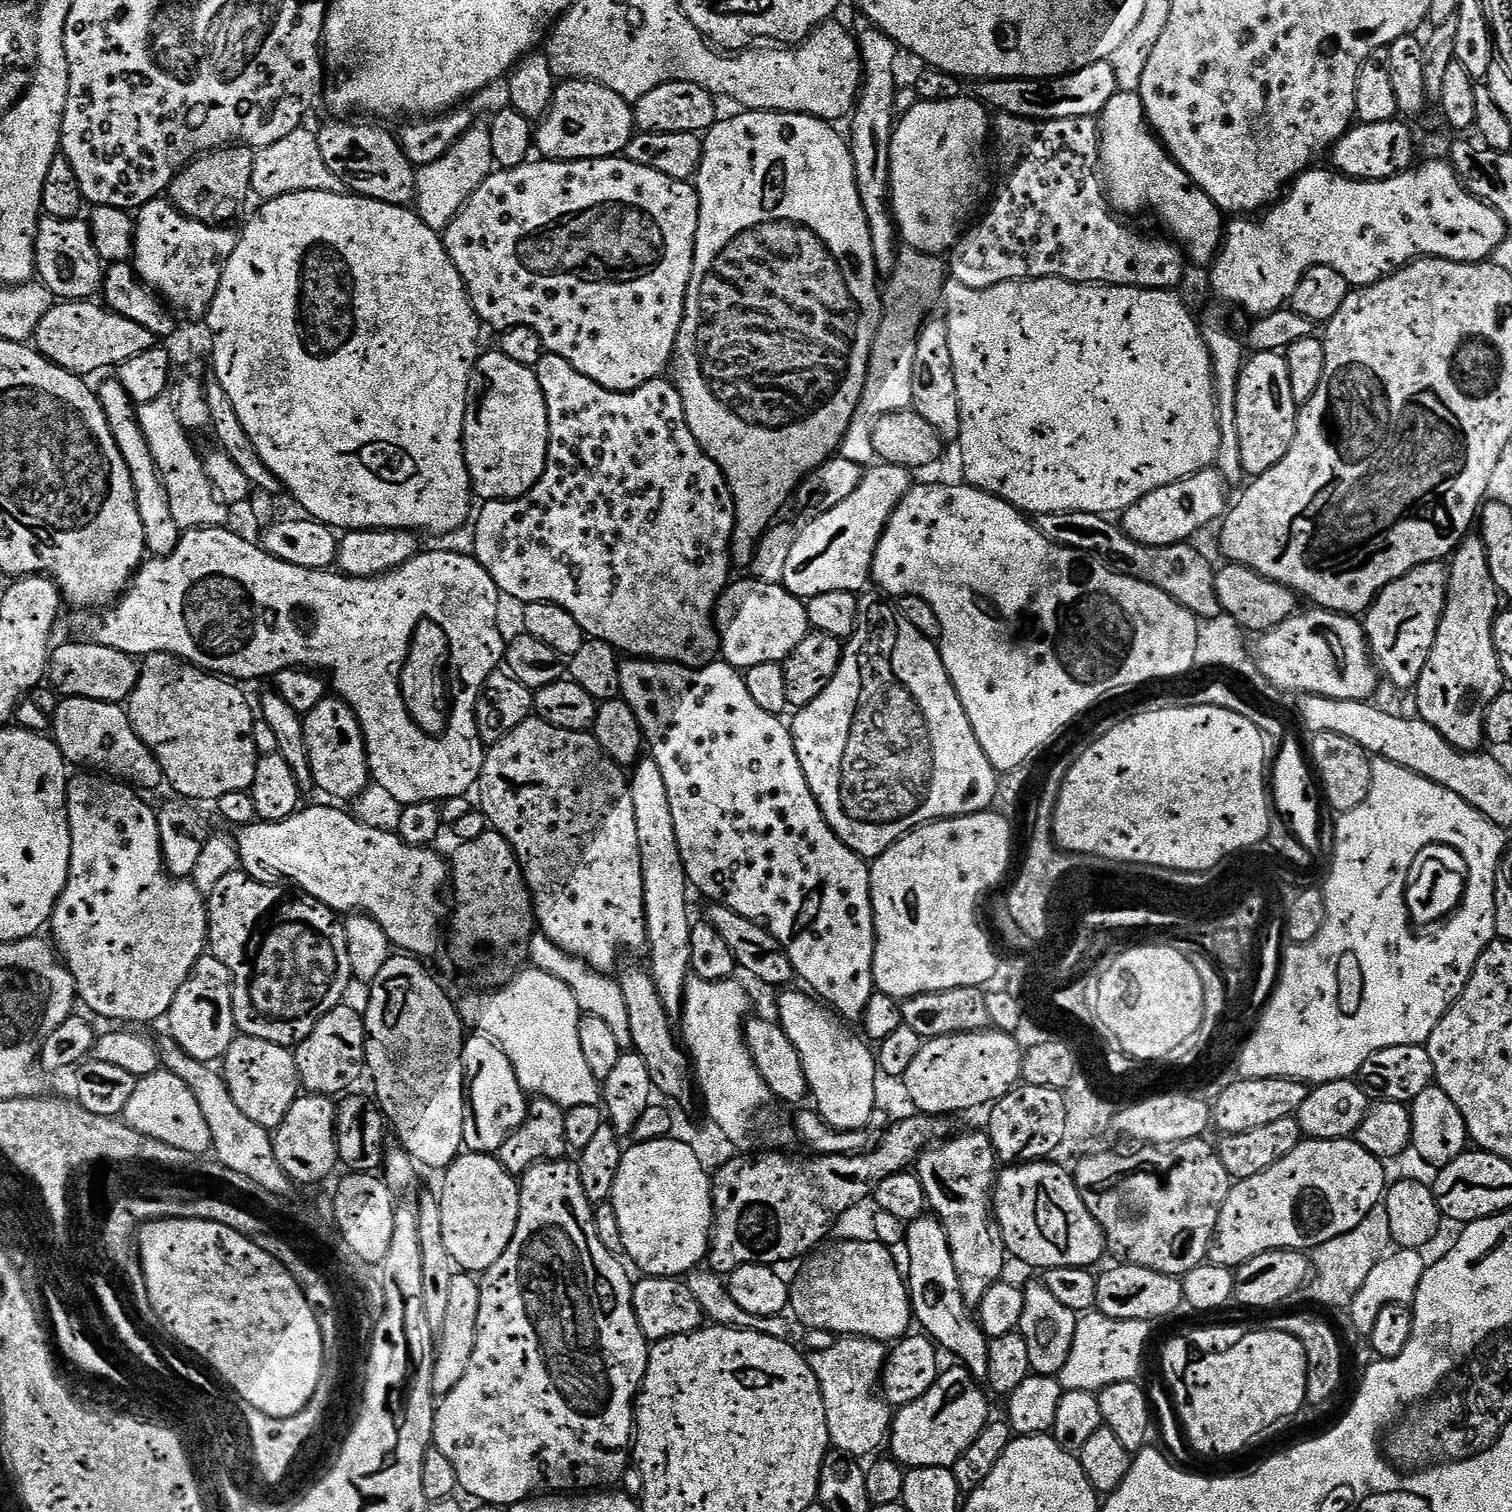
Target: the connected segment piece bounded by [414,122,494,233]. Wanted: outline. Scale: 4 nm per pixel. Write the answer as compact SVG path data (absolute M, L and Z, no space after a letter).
M473 123L461 132L446 154L442 154L442 158L416 168L414 211L422 218L422 222L426 222L426 226L430 226L430 230L443 233L493 168L488 124Z

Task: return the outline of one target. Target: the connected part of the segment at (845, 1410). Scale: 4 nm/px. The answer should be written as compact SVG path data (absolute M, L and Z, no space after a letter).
M846 1336L837 1339L837 1344L829 1348L820 1348L813 1356L807 1357L809 1366L818 1378L818 1386L822 1394L822 1402L826 1406L826 1426L828 1427L829 1445L837 1452L853 1458L871 1457L880 1447L885 1447L886 1437L894 1415L887 1400L878 1391L878 1381L884 1366L886 1348L881 1341L867 1340L864 1336Z

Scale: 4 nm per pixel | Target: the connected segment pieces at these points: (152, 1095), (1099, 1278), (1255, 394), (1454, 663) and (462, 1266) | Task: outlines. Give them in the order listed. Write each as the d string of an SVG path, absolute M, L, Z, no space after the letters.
M167 1070L137 1079L136 1089L134 1094L130 1094L130 1102L126 1102L122 1119L134 1130L150 1138L158 1138L158 1142L166 1142L166 1146L178 1146L178 1150L186 1150L195 1156L204 1156L212 1142L206 1118L202 1118L202 1110L198 1110L198 1098L194 1098L190 1086L186 1086L182 1078Z
M1117 1263L1115 1267L1096 1276L1095 1311L1119 1320L1155 1322L1184 1304L1184 1286L1177 1277L1167 1276L1158 1270L1146 1270L1133 1264Z
M1257 352L1249 355L1240 369L1238 378L1238 442L1242 446L1242 466L1249 477L1255 478L1266 474L1270 466L1274 466L1282 458L1286 458L1286 450L1290 450L1290 442L1294 442L1298 406L1294 402L1294 394L1290 394L1290 372L1287 359L1279 352Z
M1469 534L1460 541L1447 570L1448 593L1444 613L1414 695L1416 708L1420 711L1417 712L1419 719L1434 726L1434 730L1458 750L1475 752L1486 740L1486 710L1506 688L1492 637L1492 624L1502 600L1490 574L1484 541L1479 535Z
M469 1152L457 1156L443 1173L444 1185L438 1189L442 1218L443 1245L453 1265L464 1274L483 1274L502 1258L520 1213L520 1185L495 1155Z

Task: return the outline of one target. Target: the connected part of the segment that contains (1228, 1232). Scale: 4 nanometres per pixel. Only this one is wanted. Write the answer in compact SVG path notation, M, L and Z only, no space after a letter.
M1301 1139L1299 1146L1290 1150L1286 1158L1274 1162L1274 1166L1262 1174L1233 1183L1218 1214L1216 1232L1212 1235L1212 1245L1208 1247L1208 1260L1235 1270L1263 1252L1287 1248L1292 1252L1304 1252L1317 1248L1322 1242L1330 1242L1330 1238L1338 1238L1338 1234L1346 1234L1346 1230L1354 1230L1354 1226L1358 1226L1358 1222L1362 1222L1362 1218L1366 1218L1366 1214L1370 1214L1370 1210L1384 1199L1384 1168L1385 1161L1370 1154L1370 1150L1356 1143L1355 1139Z

